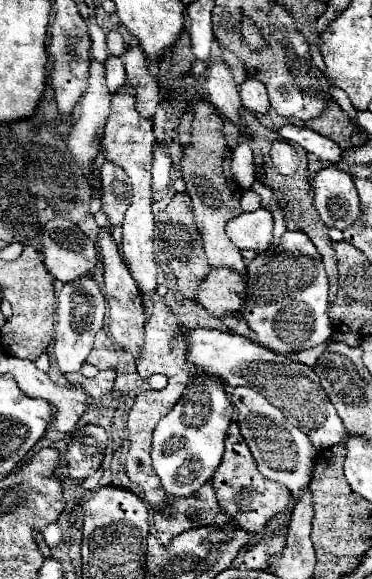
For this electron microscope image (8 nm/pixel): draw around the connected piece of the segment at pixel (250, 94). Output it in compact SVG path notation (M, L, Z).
M255 78L245 80L239 86L239 94L241 94L241 100L243 100L243 106L245 108L255 110L255 112L261 112L261 114L267 114L269 112L267 90L265 90L265 86L259 80L255 80Z

